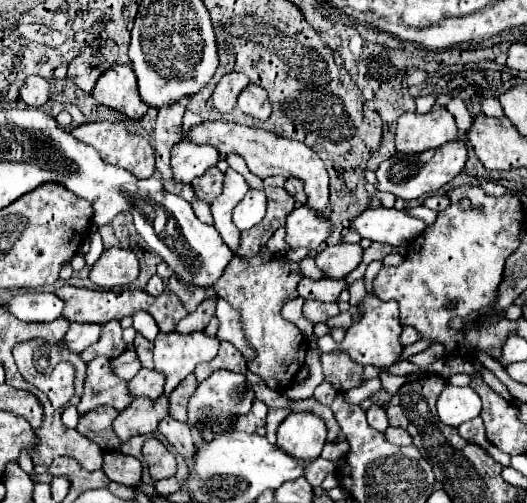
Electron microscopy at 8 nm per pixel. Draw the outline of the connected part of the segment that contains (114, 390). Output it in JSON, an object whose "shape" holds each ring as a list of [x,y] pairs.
{"shape":[[[98,356],[92,362],[88,362],[84,392],[78,404],[80,414],[86,414],[88,410],[102,404],[110,404],[118,412],[122,412],[122,408],[128,408],[132,404],[132,400],[134,398],[126,388],[126,380],[120,380],[112,374],[110,360],[106,356]]]}

